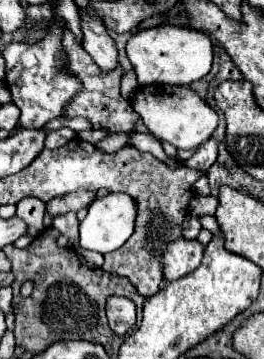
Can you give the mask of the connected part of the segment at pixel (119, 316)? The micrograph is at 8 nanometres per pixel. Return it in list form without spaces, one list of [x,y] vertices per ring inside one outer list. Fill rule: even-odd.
[[[111,296],[107,299],[106,316],[111,329],[119,335],[125,335],[136,323],[135,304],[130,299]]]

